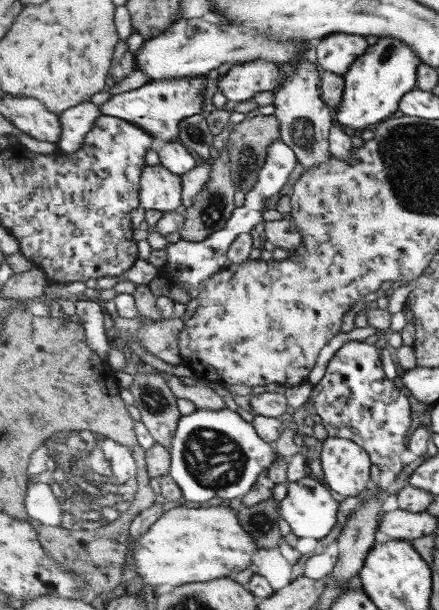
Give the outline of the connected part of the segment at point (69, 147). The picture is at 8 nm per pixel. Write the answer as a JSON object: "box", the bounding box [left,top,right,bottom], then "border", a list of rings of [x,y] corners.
{"box":[57,101,104,154],"border":[[[89,101],[65,110],[60,115],[64,130],[57,142],[61,152],[71,154],[80,150],[100,115],[104,115],[100,107]]]}

